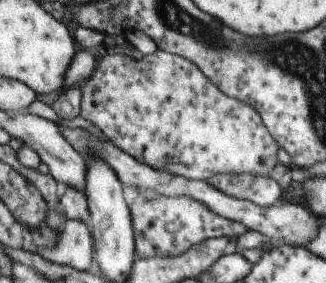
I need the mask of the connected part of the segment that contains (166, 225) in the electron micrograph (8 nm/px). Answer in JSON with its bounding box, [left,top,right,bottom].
[124,187,248,261]

